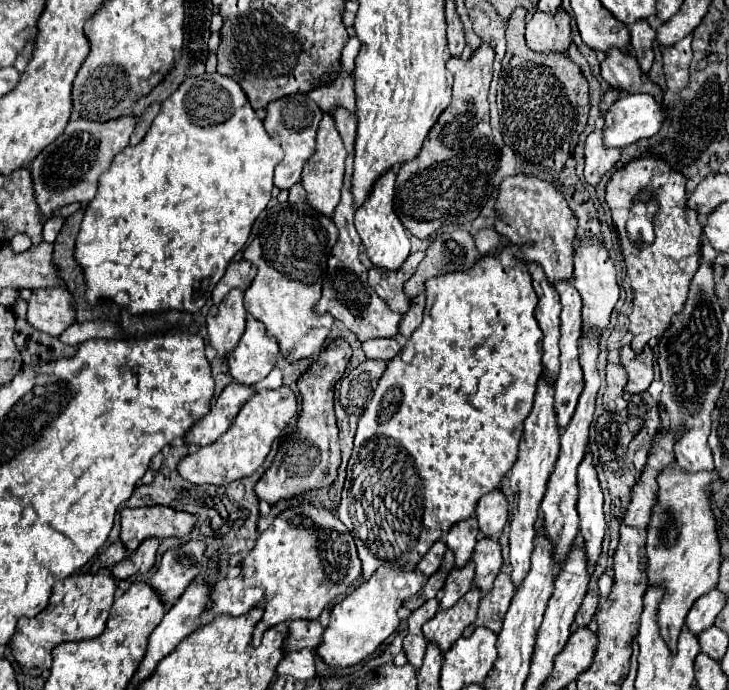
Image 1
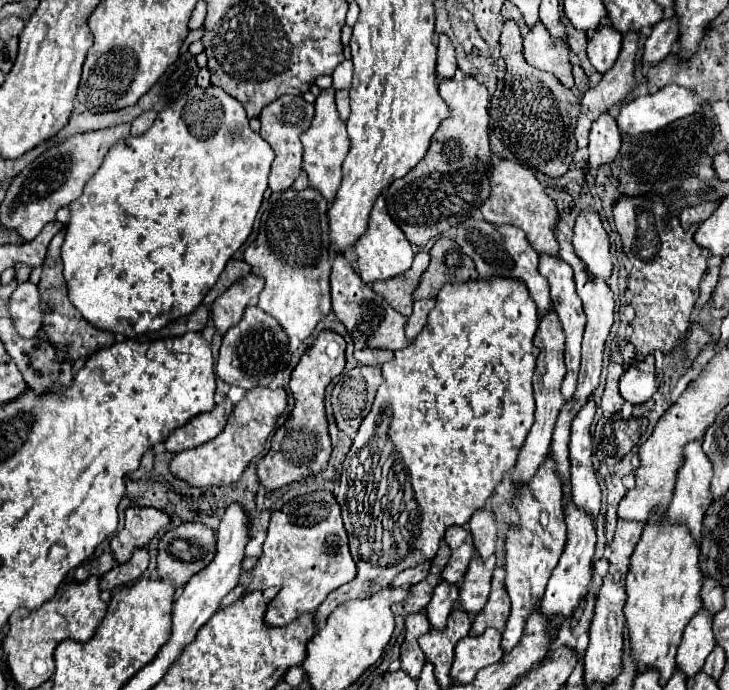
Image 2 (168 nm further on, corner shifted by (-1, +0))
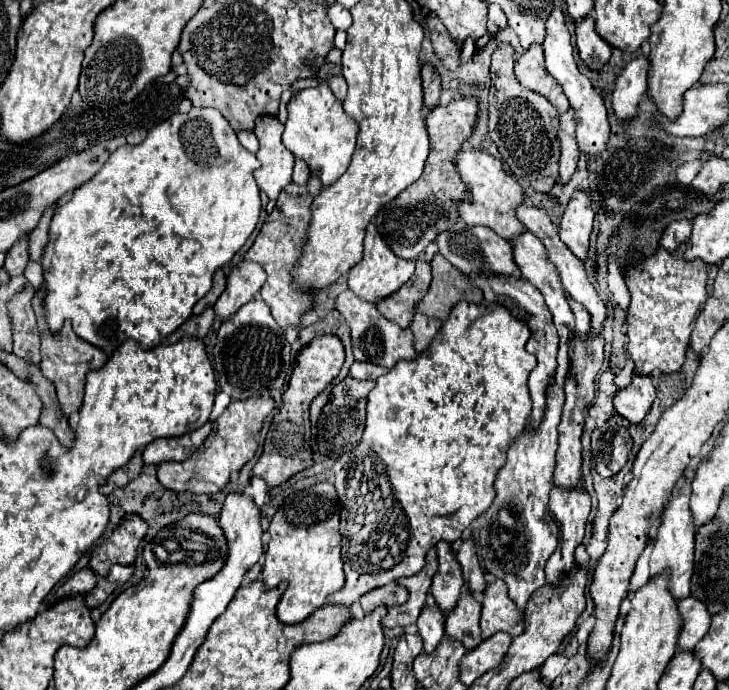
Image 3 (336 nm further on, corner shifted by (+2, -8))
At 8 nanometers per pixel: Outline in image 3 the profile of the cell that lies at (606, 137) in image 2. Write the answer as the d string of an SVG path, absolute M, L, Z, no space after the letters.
M554 9L548 23L546 23L546 41L544 41L544 57L546 57L546 69L548 73L560 83L560 87L564 89L564 95L570 101L570 107L574 109L574 117L576 117L576 141L582 153L590 153L590 155L598 155L604 151L604 145L608 143L610 137L610 125L608 125L608 111L604 107L604 101L600 97L600 93L594 89L594 85L590 83L588 77L584 77L578 71L578 65L574 61L572 55L572 45L570 45L570 33L566 29L564 23L564 15L562 11Z

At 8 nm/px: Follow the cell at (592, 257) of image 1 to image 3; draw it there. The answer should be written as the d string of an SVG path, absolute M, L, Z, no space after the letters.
M576 189L562 215L560 237L578 259L586 259L592 221L594 221L594 211L590 205L590 197L584 189Z

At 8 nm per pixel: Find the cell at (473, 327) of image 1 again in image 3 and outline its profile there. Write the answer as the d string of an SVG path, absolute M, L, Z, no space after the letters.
M460 301L460 305L456 305L456 309L452 309L452 317L442 325L440 333L434 337L434 343L424 353L420 353L412 361L398 361L386 375L376 379L376 387L368 395L368 417L366 417L366 429L364 429L362 443L356 447L356 451L352 453L352 459L344 465L344 469L336 475L336 481L334 481L338 497L340 497L340 507L342 507L340 535L342 535L342 561L344 561L346 583L340 591L332 593L326 599L328 603L352 605L364 593L368 593L376 587L384 587L400 577L416 575L424 567L424 557L426 557L428 549L432 549L438 541L452 543L452 541L460 539L462 531L480 513L484 513L488 509L488 505L492 505L494 479L496 479L496 473L504 465L504 453L506 453L508 445L524 431L528 417L530 417L530 409L532 409L526 379L528 379L530 371L536 367L536 357L532 357L524 349L526 341L528 341L528 327L522 321L516 321L516 317L512 317L510 313L504 313L504 309L496 309L496 305L488 305L488 303L472 305L468 301Z

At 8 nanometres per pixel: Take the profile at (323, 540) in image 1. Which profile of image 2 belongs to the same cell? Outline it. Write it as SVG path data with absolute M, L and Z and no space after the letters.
M317 491L295 497L283 509L271 513L263 555L251 573L251 583L247 585L245 593L281 585L279 593L269 603L265 625L287 625L303 613L313 613L331 591L353 581L355 573L357 567L349 553L349 539L343 527L339 505L333 493Z

